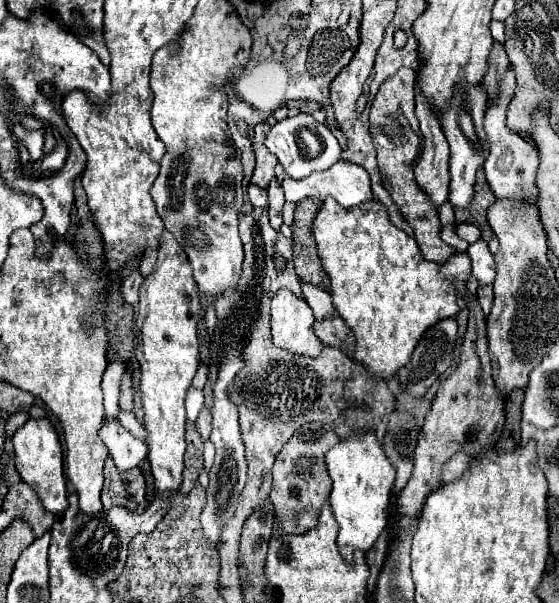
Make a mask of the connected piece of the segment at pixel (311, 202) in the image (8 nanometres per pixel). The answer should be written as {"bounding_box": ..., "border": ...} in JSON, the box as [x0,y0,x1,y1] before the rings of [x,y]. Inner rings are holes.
{"bounding_box":[291,198,329,292],"border":[[[307,198],[297,204],[295,220],[291,224],[293,228],[293,264],[297,270],[297,276],[303,282],[315,284],[329,292],[329,276],[321,266],[321,260],[317,256],[317,246],[313,238],[313,220],[317,210],[321,208],[321,200]]]}

